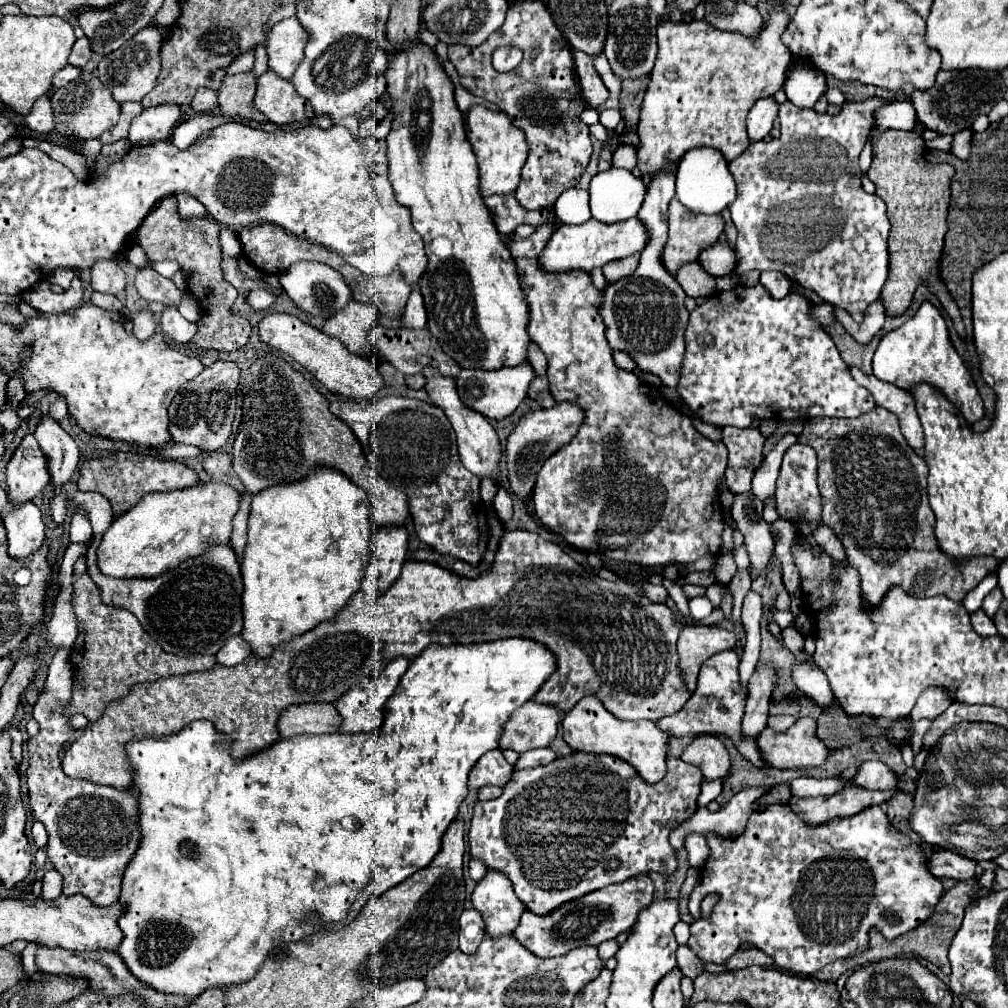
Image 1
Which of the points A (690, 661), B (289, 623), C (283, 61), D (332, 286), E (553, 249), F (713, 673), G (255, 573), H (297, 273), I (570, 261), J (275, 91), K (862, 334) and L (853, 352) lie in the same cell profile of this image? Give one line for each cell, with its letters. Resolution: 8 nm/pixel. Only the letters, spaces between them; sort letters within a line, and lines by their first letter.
A
B G
C
D H
E I
F
J
K
L

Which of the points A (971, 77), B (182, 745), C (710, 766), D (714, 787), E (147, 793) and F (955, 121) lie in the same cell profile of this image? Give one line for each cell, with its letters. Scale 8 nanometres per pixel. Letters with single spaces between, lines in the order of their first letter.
A F
B E
C
D

